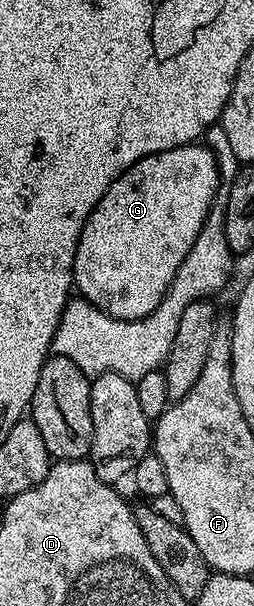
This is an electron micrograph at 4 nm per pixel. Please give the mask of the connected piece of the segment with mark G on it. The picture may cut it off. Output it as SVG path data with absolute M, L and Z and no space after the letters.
M201 142L156 152L135 162L135 166L127 169L107 194L103 194L83 226L73 263L76 291L111 318L138 320L151 314L165 297L175 270L183 266L183 258L187 258L191 246L195 246L195 238L199 238L199 230L203 230L221 183L221 171L217 169L213 152Z

